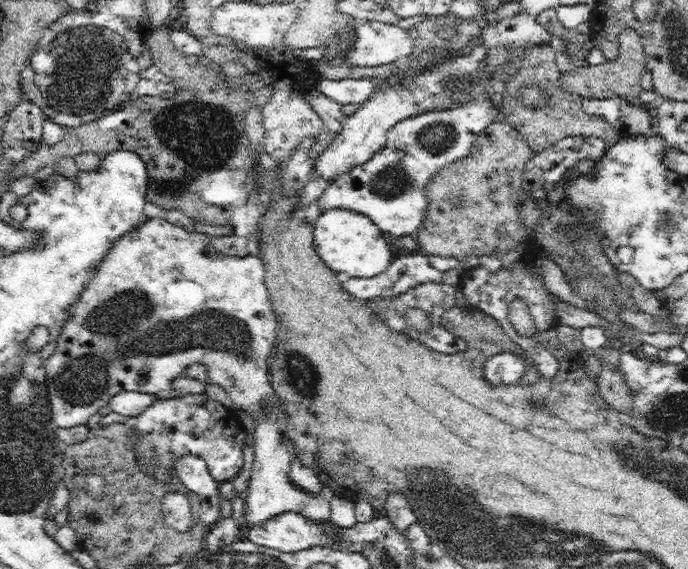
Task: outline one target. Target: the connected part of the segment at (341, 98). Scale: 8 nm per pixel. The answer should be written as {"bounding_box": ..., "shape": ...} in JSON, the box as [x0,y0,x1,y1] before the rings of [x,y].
{"bounding_box":[316,78,380,106],"shape":[[[321,78],[316,88],[341,105],[357,106],[368,99],[376,85],[380,83],[378,81],[377,78],[374,80],[371,78],[340,80]]]}

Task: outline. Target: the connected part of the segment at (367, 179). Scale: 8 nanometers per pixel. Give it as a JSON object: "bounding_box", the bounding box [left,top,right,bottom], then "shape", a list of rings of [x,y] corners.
{"bounding_box":[315,95,502,238],"shape":[[[478,95],[473,101],[454,105],[449,109],[429,110],[428,113],[405,118],[388,130],[384,146],[373,153],[368,162],[354,166],[345,177],[330,183],[315,204],[320,206],[322,213],[327,212],[328,209],[345,209],[364,214],[378,226],[378,229],[392,236],[399,236],[399,238],[406,235],[415,236],[428,211],[426,187],[430,184],[430,179],[446,165],[469,156],[470,149],[482,130],[501,117],[502,110],[496,109],[490,99]]]}

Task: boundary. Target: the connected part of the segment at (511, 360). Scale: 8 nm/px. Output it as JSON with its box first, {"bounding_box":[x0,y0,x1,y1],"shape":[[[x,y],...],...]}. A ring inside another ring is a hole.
{"bounding_box":[484,352,526,386],"shape":[[[516,352],[496,354],[484,362],[484,377],[496,386],[514,384],[525,371],[526,361]]]}

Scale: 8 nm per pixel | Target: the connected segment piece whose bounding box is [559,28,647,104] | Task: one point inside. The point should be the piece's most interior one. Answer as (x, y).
(622, 76)

